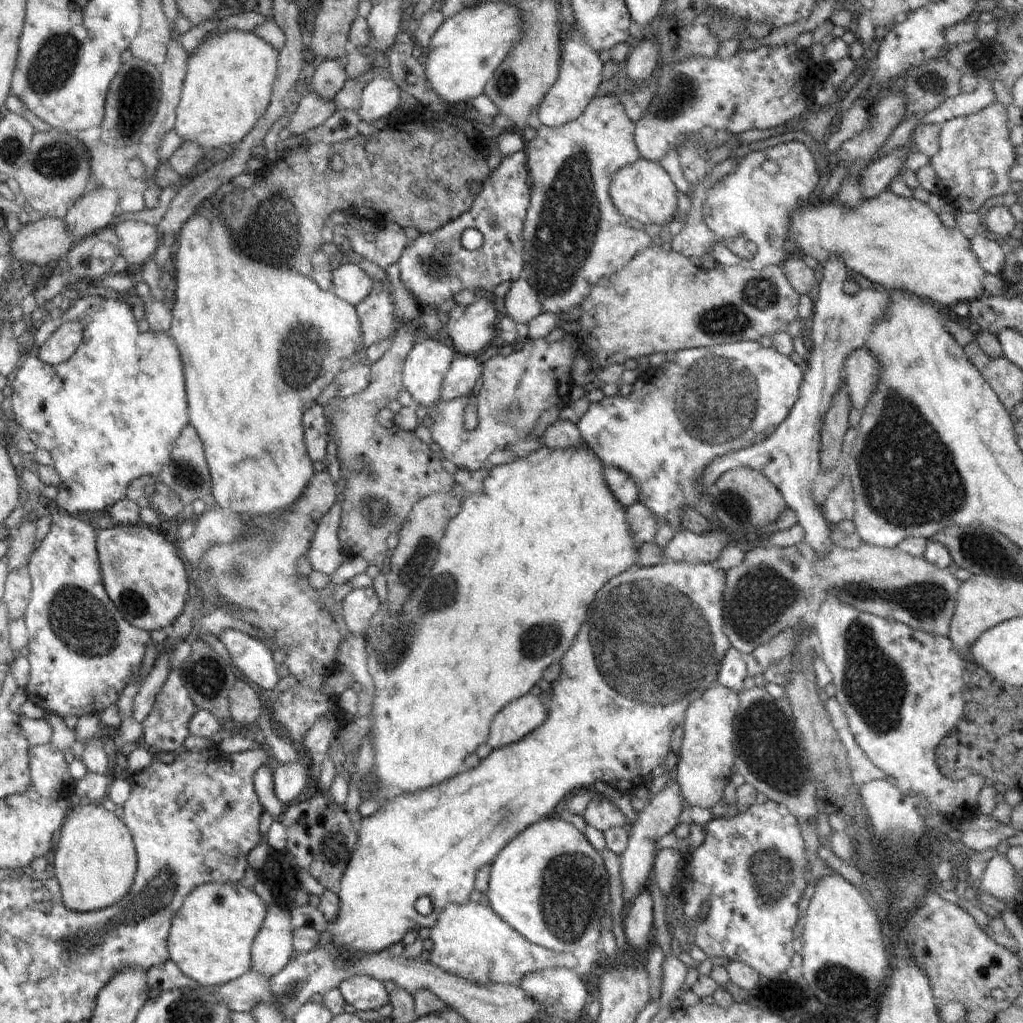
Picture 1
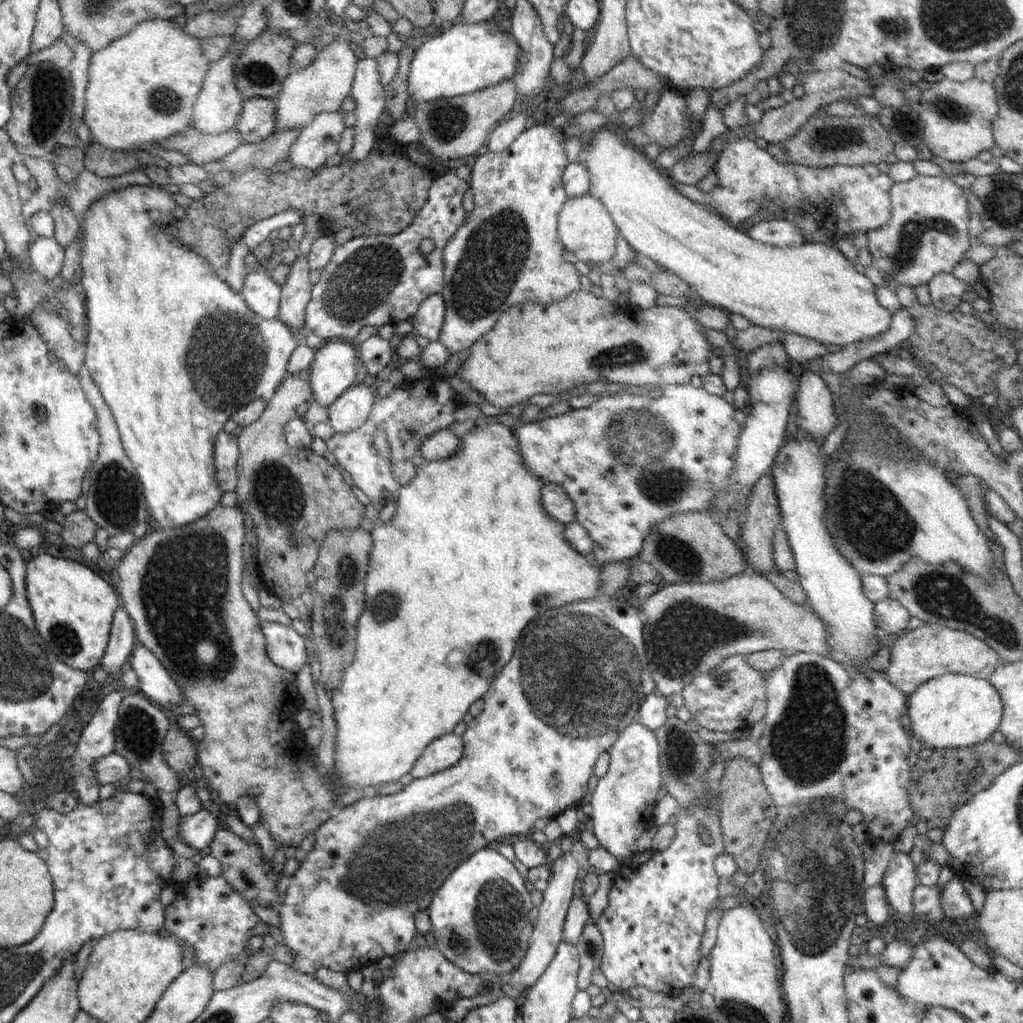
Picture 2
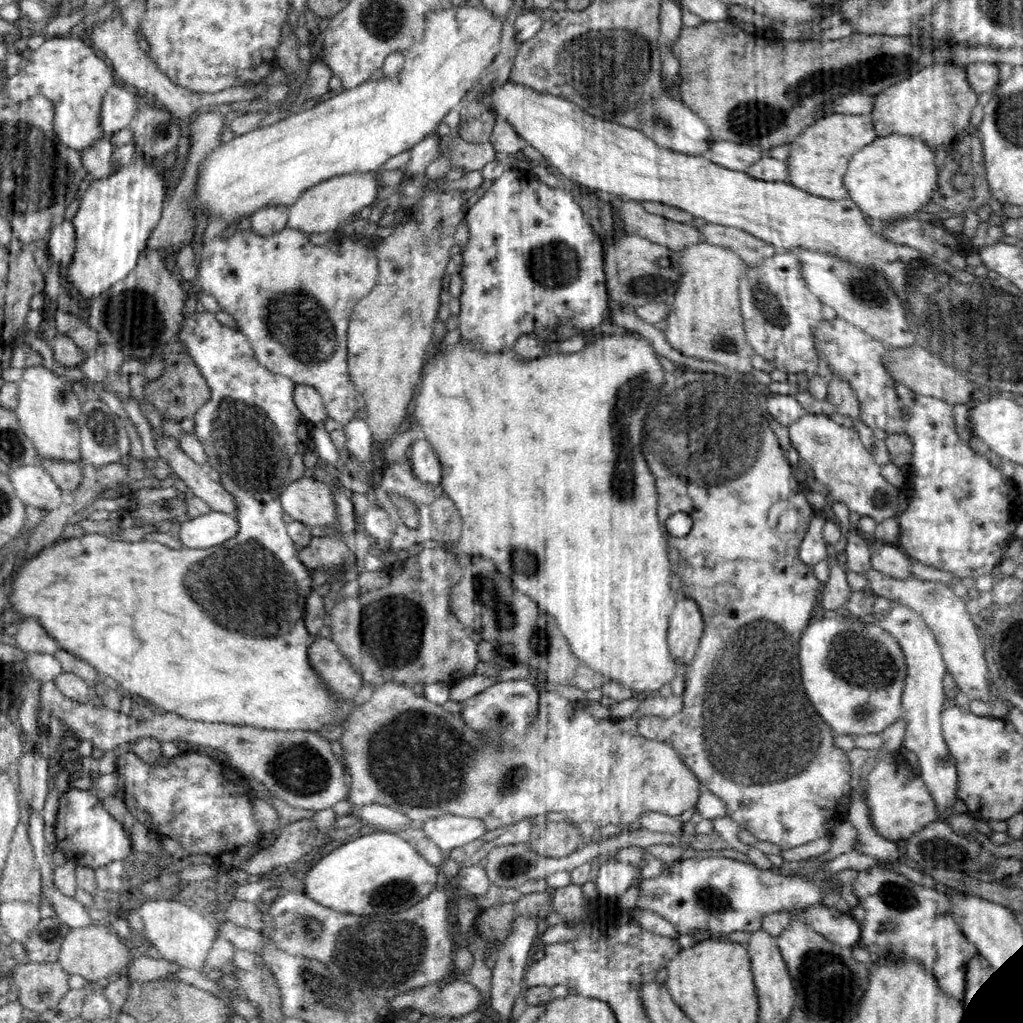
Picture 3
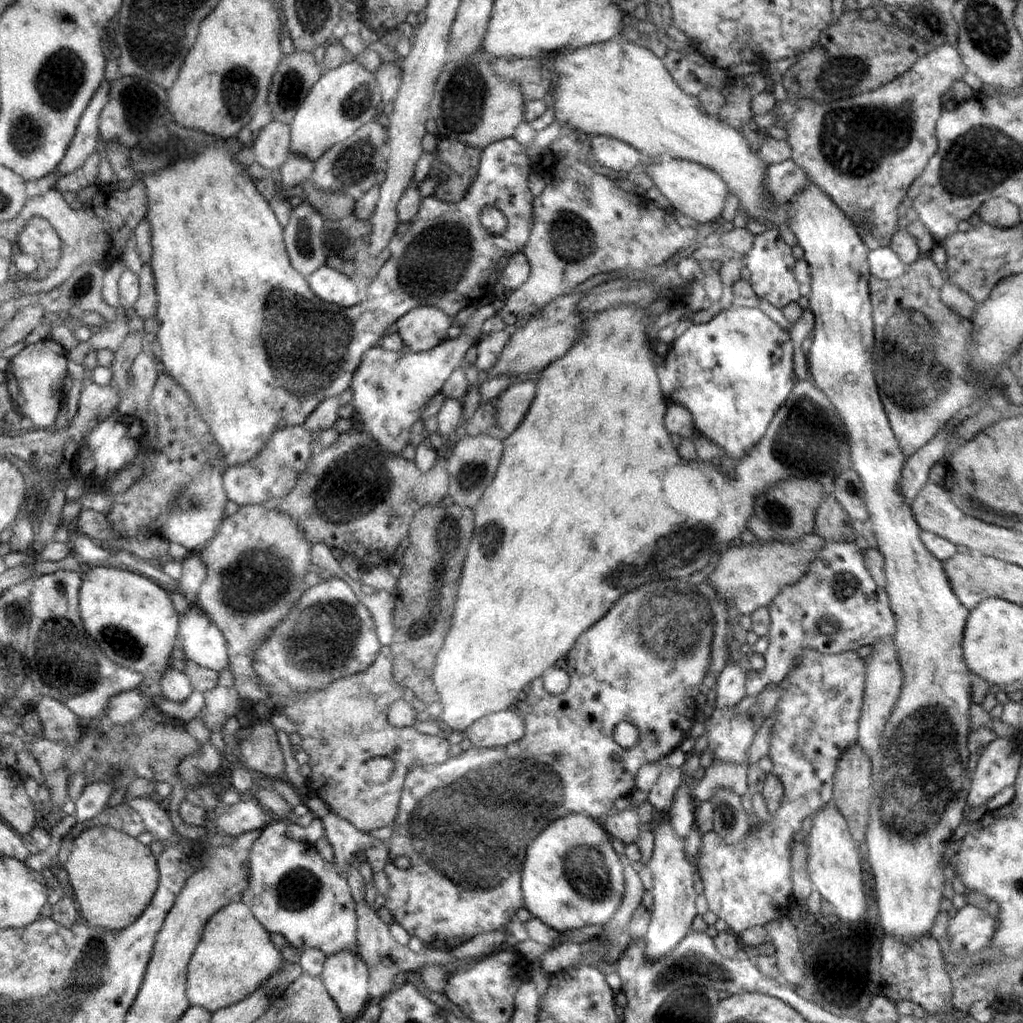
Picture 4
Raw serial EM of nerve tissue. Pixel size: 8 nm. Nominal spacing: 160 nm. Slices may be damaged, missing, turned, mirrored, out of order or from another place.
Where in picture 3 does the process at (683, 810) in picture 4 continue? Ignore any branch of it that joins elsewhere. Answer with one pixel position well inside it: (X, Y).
(888, 558)

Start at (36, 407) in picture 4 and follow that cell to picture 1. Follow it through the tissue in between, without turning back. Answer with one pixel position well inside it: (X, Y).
(60, 347)

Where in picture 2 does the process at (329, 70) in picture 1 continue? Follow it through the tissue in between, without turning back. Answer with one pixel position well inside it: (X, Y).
(256, 125)

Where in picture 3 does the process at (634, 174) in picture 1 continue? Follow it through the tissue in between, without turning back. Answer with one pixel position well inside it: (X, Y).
(324, 207)

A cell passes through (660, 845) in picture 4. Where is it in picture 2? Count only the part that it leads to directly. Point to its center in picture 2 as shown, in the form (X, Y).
(547, 1012)

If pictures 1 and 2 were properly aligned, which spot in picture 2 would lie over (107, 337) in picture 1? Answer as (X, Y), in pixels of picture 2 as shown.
(29, 354)

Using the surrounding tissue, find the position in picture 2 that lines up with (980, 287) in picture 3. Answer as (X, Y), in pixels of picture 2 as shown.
(860, 843)

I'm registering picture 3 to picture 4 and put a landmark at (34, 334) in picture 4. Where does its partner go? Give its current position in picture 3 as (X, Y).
(50, 801)

